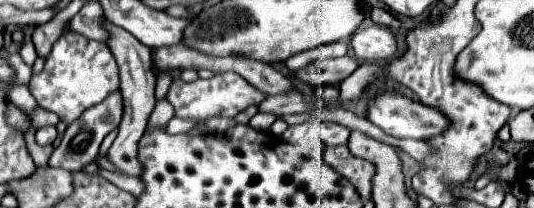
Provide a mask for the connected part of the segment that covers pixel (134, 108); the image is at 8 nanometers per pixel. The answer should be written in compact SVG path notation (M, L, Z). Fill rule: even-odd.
M106 23L106 29L110 31L110 51L116 57L116 63L120 67L120 91L124 97L124 117L122 123L118 127L118 137L114 139L112 147L108 149L106 157L108 161L122 173L128 177L138 177L140 175L140 161L138 161L138 141L148 125L148 117L154 109L156 97L154 97L154 87L156 87L156 77L152 73L152 59L150 59L150 49L146 45L142 45L140 41L136 41L136 37L132 37L128 31L124 29L116 29L114 25Z

